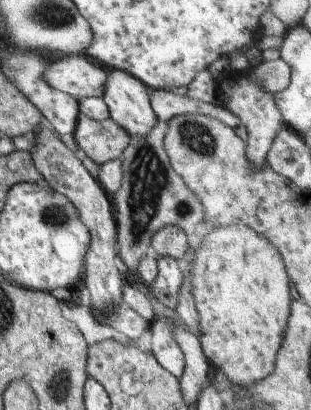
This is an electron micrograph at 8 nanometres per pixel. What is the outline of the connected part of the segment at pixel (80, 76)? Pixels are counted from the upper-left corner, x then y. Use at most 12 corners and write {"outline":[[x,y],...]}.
{"outline":[[87,56],[51,60],[42,79],[76,101],[104,96],[107,70]]}

